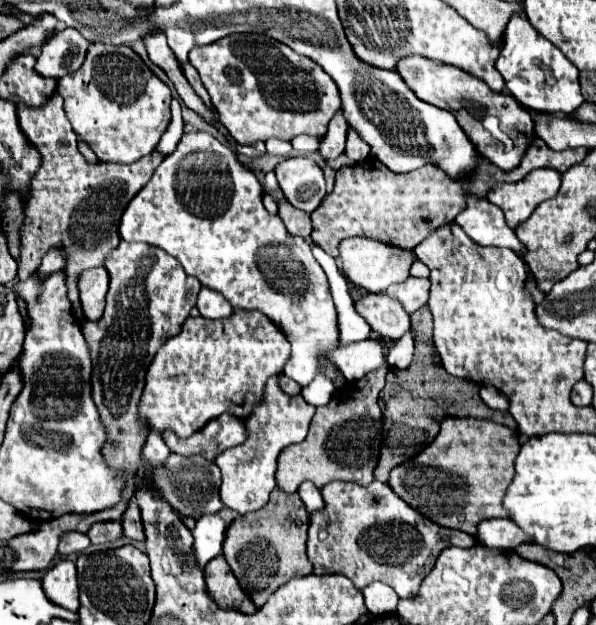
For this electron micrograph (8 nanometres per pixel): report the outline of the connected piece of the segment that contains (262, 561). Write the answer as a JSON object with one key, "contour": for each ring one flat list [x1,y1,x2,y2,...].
{"contour":[[277,488,271,492,267,506,257,512,237,516,227,528,227,538,223,542,223,554,239,580,241,588,257,608,261,608,269,594,283,586,291,578,307,576,313,572,313,564,305,554,309,528,309,514,299,502,299,494,283,494]]}

